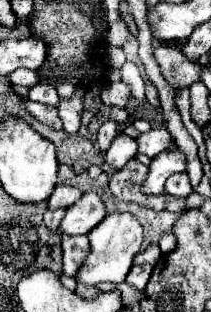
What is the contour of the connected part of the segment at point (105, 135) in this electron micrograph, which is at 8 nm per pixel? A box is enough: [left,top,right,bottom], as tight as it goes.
[98,120,120,152]

